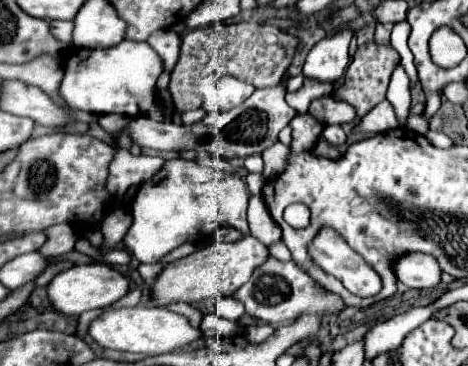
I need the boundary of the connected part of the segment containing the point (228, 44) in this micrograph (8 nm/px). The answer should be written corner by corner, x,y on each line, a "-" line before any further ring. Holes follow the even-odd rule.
241,21
231,25
213,23
201,29
187,31
181,37
181,55
175,69
171,71
171,81
169,81
173,106
182,113
182,122
185,125
192,125
204,116
207,117
209,113
219,111
215,107
215,91
223,75
233,75
237,79
253,83
255,87
279,85
285,69
291,65
295,45
297,45
295,37
283,33
273,25
255,21
-
199,105
203,109
197,109
-
189,109
196,110
189,111

